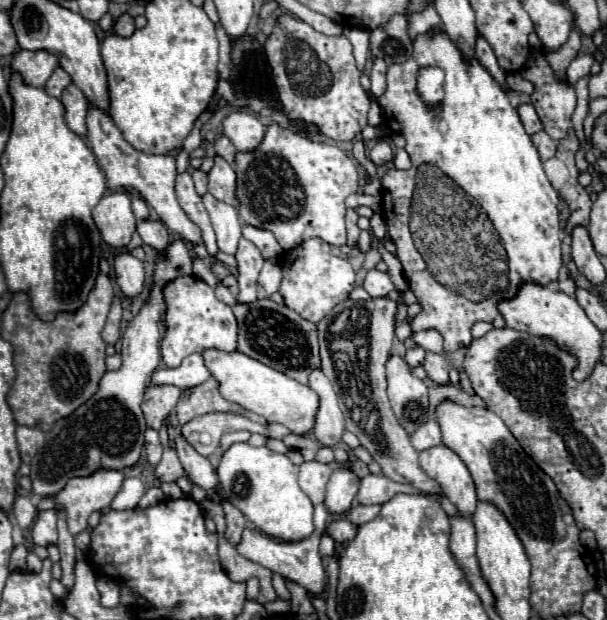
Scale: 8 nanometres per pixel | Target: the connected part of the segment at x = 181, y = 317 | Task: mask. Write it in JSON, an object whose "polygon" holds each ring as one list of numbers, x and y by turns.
{"polygon":[[182,276,166,284,164,288,164,300,166,300,166,332,162,338,162,360,168,368,180,366,180,362,194,354,202,352,206,348,216,348,224,352,236,350,236,316,230,306,220,302,214,296,214,290,196,276]]}

